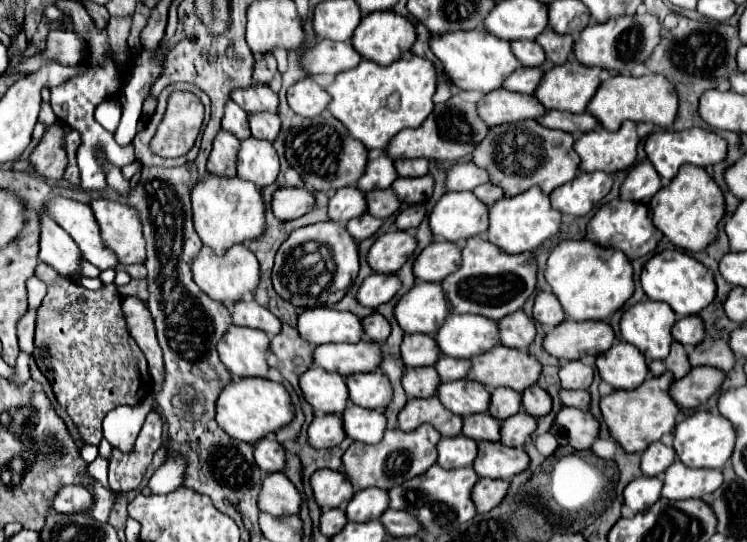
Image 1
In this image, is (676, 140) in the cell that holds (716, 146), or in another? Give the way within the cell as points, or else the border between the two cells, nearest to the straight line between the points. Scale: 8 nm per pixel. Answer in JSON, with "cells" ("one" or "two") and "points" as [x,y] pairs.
{"cells":"one","points":[[714,147],[689,147]]}

